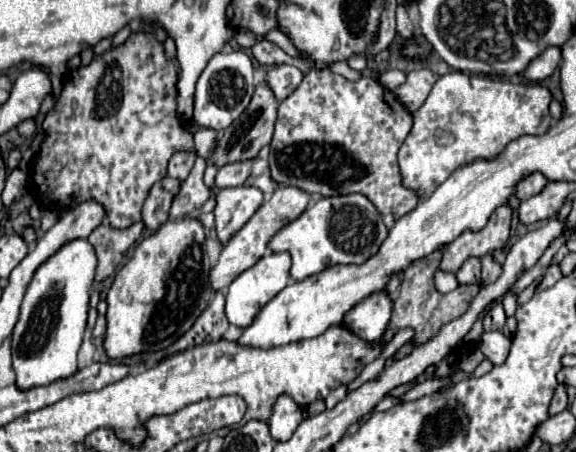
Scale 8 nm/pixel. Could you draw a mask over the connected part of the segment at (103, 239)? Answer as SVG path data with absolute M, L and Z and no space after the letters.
M135 222L131 224L131 228L123 230L111 228L111 224L101 224L91 232L87 240L97 252L97 280L105 280L115 272L115 268L123 260L123 254L137 242L137 238L141 238L143 228L143 222Z

